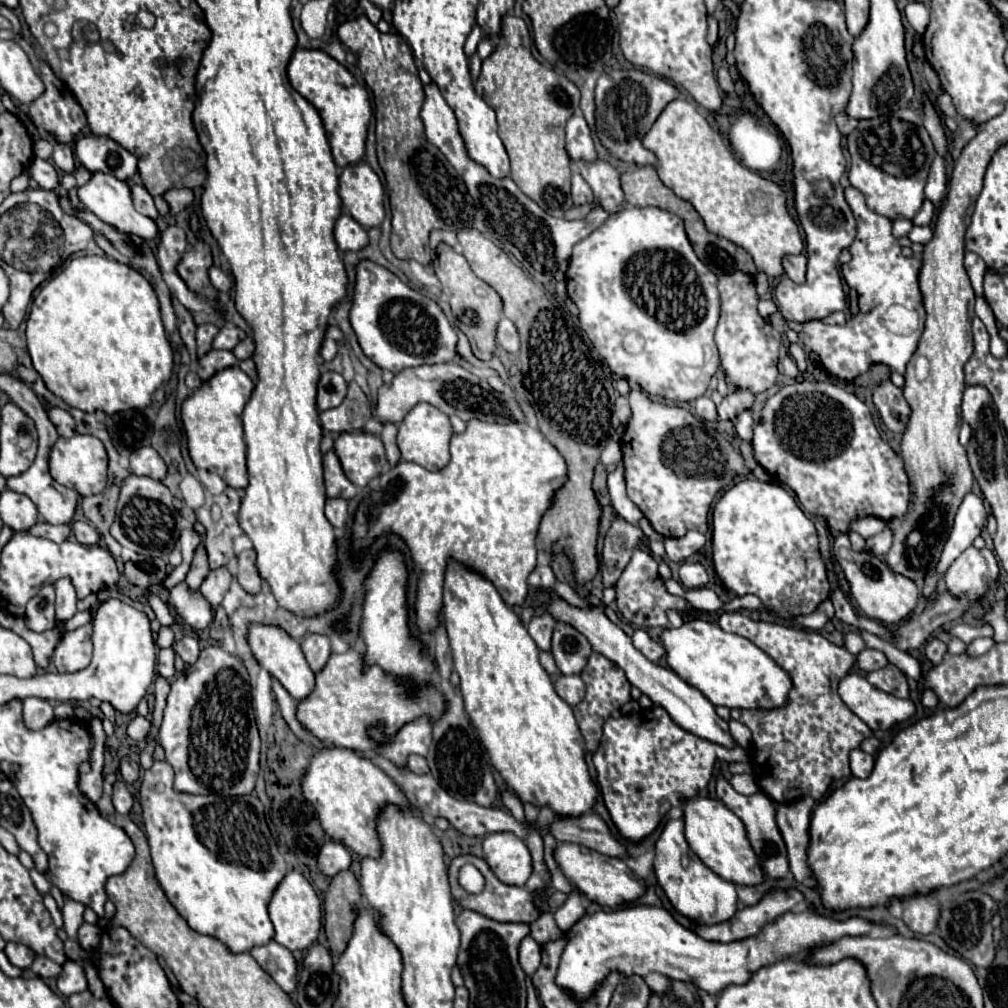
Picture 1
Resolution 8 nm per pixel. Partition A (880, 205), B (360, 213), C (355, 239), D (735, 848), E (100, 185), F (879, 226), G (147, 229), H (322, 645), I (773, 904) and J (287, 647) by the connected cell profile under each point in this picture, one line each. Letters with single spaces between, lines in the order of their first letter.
A
B
C
D
E G
F
H
I
J

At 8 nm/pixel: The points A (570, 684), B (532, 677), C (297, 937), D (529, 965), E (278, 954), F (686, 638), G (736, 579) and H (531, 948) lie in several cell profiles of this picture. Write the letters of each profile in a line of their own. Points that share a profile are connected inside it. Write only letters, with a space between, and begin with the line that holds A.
A
B
C
D H
E
F
G

